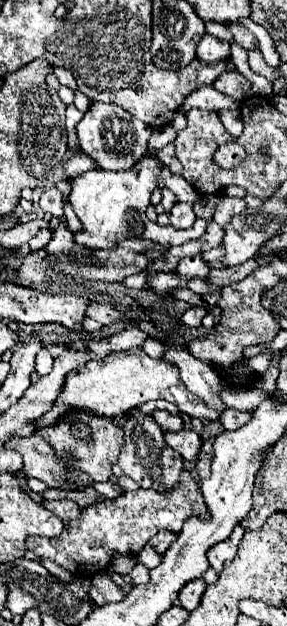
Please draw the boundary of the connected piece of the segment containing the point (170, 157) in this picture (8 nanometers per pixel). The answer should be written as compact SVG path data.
M170 143L157 152L157 157L160 158L168 166L172 173L181 175L183 167L177 159L174 150L174 144Z

